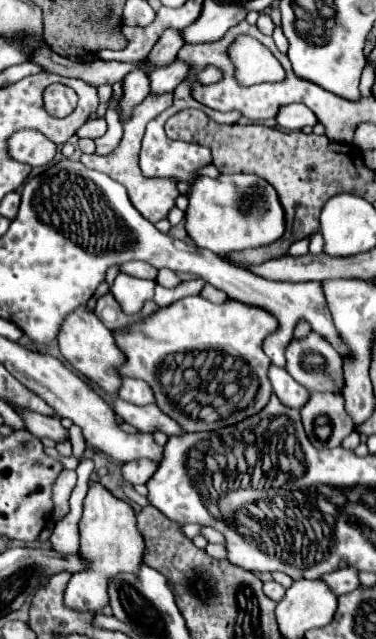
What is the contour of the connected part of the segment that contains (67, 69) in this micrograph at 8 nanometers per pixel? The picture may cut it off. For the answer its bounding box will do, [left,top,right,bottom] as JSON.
[31,46,139,86]

